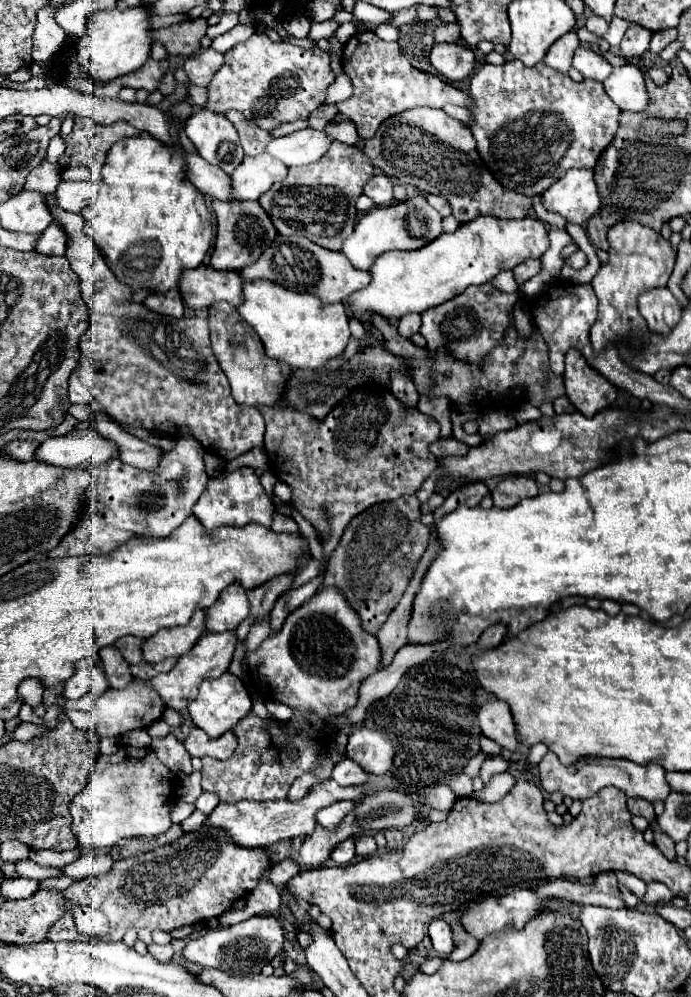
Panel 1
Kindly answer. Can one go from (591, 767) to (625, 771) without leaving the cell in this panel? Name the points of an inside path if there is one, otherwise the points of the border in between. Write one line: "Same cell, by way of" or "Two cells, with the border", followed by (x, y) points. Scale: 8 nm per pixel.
Same cell, by way of (608, 771)

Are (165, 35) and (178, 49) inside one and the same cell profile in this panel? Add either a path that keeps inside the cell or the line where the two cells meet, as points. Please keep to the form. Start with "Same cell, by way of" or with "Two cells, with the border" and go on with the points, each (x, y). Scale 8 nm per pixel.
Same cell, by way of (176, 39)

